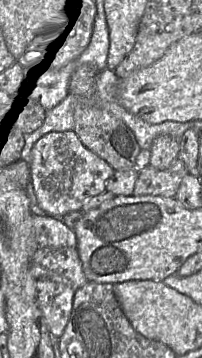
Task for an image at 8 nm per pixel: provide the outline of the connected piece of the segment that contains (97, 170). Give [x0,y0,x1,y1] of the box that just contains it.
[29,131,115,220]

